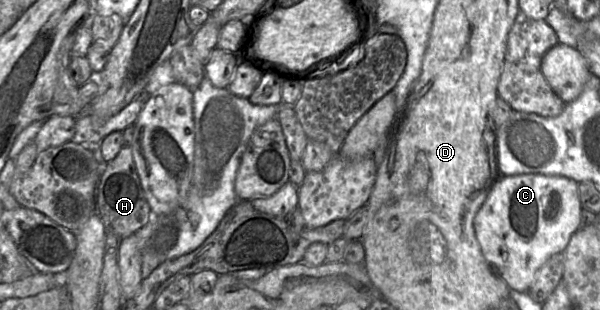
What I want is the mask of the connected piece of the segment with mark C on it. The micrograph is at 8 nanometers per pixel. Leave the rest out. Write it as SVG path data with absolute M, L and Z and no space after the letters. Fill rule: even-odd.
M543 174L501 175L474 217L474 232L484 258L510 290L529 292L535 272L552 255L563 253L571 236L582 226L581 210L578 183L572 179Z

